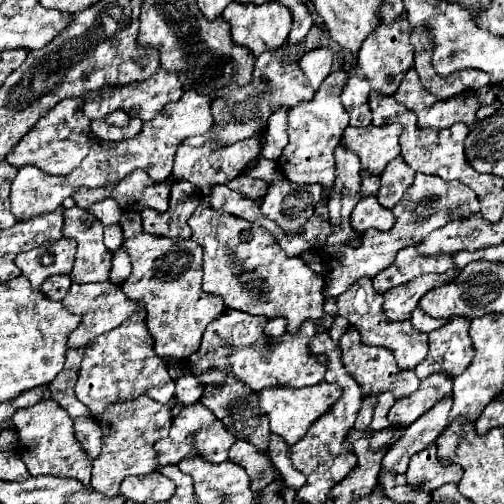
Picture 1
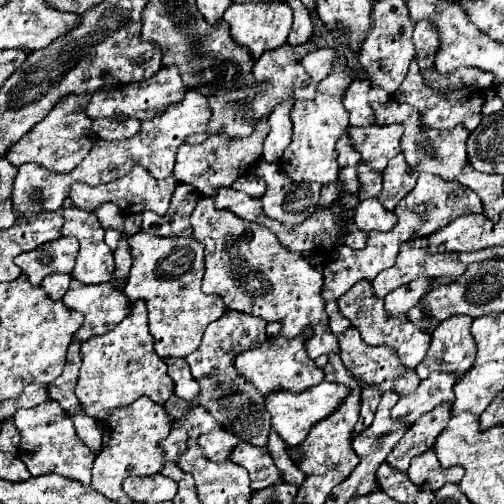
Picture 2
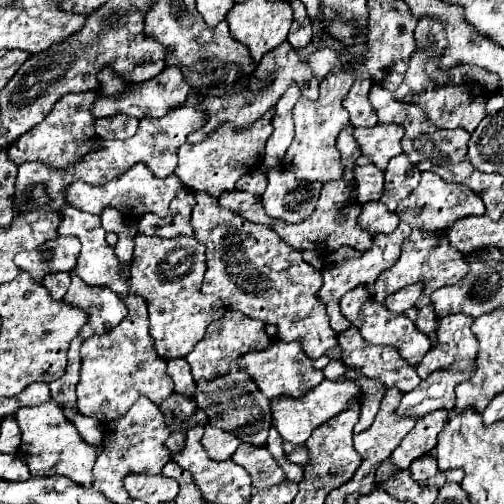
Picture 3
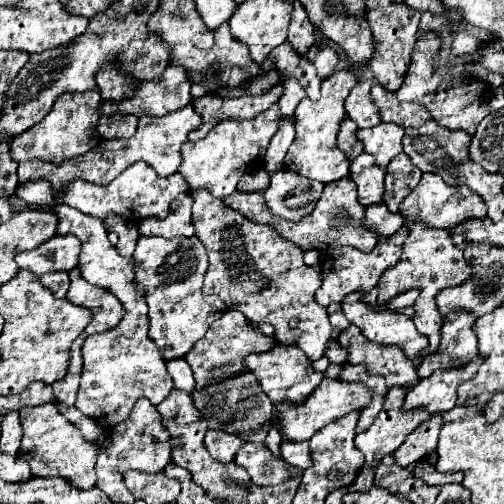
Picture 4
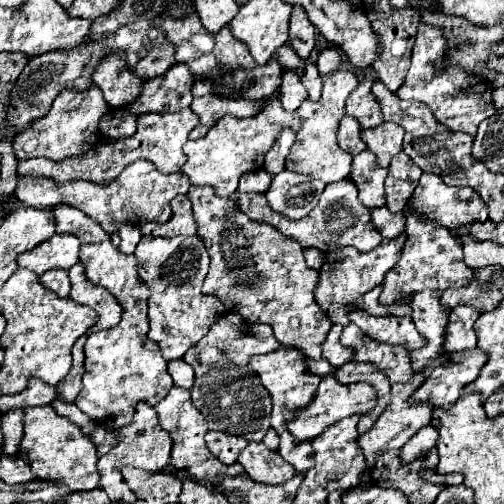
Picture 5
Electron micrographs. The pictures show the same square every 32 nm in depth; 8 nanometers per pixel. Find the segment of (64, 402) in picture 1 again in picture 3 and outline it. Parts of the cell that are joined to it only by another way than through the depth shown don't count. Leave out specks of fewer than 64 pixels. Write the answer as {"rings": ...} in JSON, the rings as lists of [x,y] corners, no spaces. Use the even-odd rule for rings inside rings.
{"rings":[[[82,336],[74,338],[68,350],[68,366],[66,366],[66,374],[58,380],[54,380],[50,384],[52,390],[52,400],[56,400],[62,408],[74,408],[76,404],[76,384],[80,380],[80,344],[82,344]]]}

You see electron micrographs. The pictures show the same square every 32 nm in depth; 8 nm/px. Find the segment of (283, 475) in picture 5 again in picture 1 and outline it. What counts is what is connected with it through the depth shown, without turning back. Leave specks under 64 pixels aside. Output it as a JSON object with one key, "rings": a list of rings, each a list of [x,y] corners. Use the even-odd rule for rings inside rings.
{"rings":[[[238,440],[232,448],[230,448],[230,460],[240,464],[248,476],[250,476],[250,488],[254,492],[266,488],[272,480],[276,480],[276,470],[272,466],[272,460],[268,456],[264,456],[264,452],[260,452],[256,446]]]}

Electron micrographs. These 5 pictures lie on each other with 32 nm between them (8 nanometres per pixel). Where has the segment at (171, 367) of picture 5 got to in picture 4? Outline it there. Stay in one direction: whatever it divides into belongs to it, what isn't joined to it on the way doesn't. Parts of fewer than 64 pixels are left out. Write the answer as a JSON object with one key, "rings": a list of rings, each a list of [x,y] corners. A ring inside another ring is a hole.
{"rings":[[[176,358],[168,362],[168,374],[174,380],[174,386],[186,392],[192,392],[194,388],[194,376],[192,376],[192,368],[188,366],[188,362],[184,358]]]}

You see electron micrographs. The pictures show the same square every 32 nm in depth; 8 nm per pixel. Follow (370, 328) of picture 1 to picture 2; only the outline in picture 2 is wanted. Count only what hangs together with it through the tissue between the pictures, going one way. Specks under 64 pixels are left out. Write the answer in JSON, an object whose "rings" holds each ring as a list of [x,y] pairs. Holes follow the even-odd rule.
{"rings":[[[358,282],[352,290],[348,290],[340,300],[338,300],[338,306],[340,306],[340,314],[344,318],[348,318],[352,322],[354,328],[360,330],[362,334],[362,340],[370,346],[390,346],[396,350],[400,362],[408,368],[416,368],[428,348],[430,348],[430,334],[418,330],[412,322],[406,322],[406,318],[392,318],[388,316],[388,312],[384,312],[384,300],[376,298],[376,294],[372,292],[372,284],[370,282]]]}

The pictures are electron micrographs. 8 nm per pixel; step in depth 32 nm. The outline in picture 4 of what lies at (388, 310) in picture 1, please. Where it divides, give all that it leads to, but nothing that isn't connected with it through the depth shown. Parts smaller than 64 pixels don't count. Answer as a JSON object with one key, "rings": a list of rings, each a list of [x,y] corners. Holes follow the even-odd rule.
{"rings":[[[408,290],[408,292],[402,292],[402,294],[398,294],[394,300],[390,300],[388,302],[388,308],[392,308],[392,310],[396,310],[396,308],[404,308],[404,306],[412,306],[414,304],[414,300],[416,300],[416,296],[418,296],[418,292],[416,290]]]}

